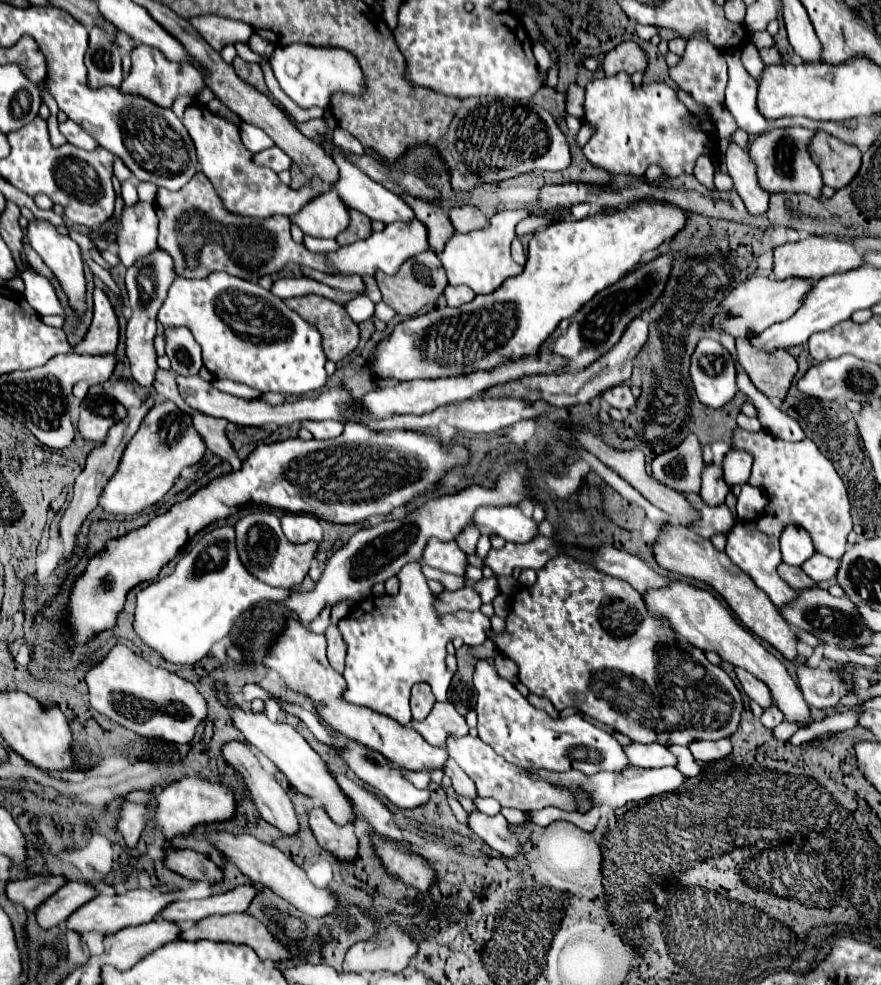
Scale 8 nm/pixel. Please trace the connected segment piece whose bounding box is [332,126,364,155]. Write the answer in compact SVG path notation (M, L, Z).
M337 126L332 131L332 136L334 142L342 149L350 151L356 155L364 155L364 147L362 147L362 144L341 127Z

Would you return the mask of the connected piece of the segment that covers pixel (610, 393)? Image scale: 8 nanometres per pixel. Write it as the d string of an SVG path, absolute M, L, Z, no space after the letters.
M622 383L622 385L616 385L616 387L608 389L608 391L604 391L600 397L602 397L608 405L612 405L612 407L616 407L616 409L620 409L620 411L630 411L630 409L636 405L636 399L634 399L630 387L624 385L624 383Z

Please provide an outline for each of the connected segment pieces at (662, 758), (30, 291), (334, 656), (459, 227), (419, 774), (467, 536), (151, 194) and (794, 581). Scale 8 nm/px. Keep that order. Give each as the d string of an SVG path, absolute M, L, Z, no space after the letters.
M630 743L626 747L622 747L626 751L626 757L630 759L630 765L636 767L668 767L668 765L676 765L674 755L658 743L650 743L650 745L642 745L642 743Z
M24 269L20 277L26 283L24 299L30 303L30 307L36 309L38 315L64 315L64 309L56 297L56 291L46 277L38 275L32 269Z
M330 625L326 629L326 639L328 639L328 661L334 671L344 673L344 657L346 657L346 643L342 639L342 633L338 631L336 625Z
M454 205L454 207L450 207L448 217L450 217L454 229L460 233L466 233L466 231L472 231L478 227L486 227L486 223L488 223L488 217L482 211L478 211L474 205Z
M400 769L400 773L418 789L426 789L430 783L430 775L426 771L408 771L408 769Z
M468 525L468 527L464 527L464 529L458 533L458 537L456 537L454 541L458 543L458 547L460 547L462 551L466 551L466 553L474 553L476 543L478 543L478 537L480 537L478 527Z
M138 183L138 197L142 199L142 201L150 201L150 203L154 203L154 199L156 199L156 187L154 187L154 183Z
M780 563L778 565L778 575L794 589L808 589L808 587L814 587L816 583L800 569L800 567L790 567L786 563Z

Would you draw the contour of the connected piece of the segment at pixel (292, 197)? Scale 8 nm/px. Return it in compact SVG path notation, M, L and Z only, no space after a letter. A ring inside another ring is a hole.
M202 103L190 105L184 113L182 123L186 125L186 129L188 129L194 145L196 145L200 171L210 179L210 183L216 189L216 195L222 199L224 207L230 213L246 215L246 217L258 217L258 219L266 219L272 215L290 217L290 215L298 213L312 197L326 191L326 185L320 179L312 179L310 185L306 185L298 191L284 185L272 169L256 165L252 161L254 155L242 145L238 127L234 123L226 121L224 117L212 113Z

